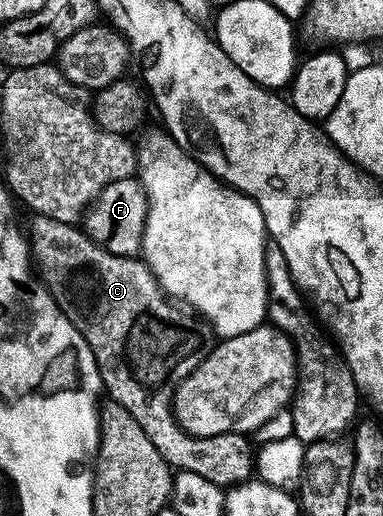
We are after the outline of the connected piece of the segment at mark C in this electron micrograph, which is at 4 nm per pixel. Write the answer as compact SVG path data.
M36 216L34 220L29 232L29 257L37 270L38 280L39 277L43 280L40 282L53 295L57 307L61 307L69 323L73 323L73 327L81 331L85 343L89 343L95 366L99 368L102 388L107 388L106 396L125 407L125 411L129 411L129 415L141 423L141 431L149 435L153 447L161 451L172 470L194 471L197 475L205 475L209 483L220 487L230 487L248 480L253 473L253 449L244 434L232 431L212 437L193 437L176 424L173 416L173 386L181 377L178 365L187 361L186 368L193 370L207 358L209 344L203 338L202 331L195 325L187 326L186 319L165 298L155 277L148 272L142 260L113 255L104 246L88 239L86 233L75 225L41 216Z

